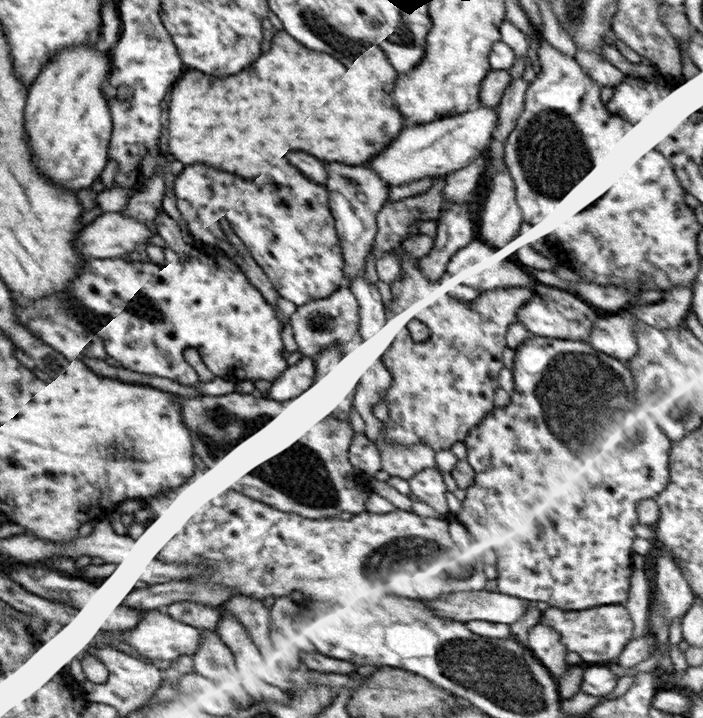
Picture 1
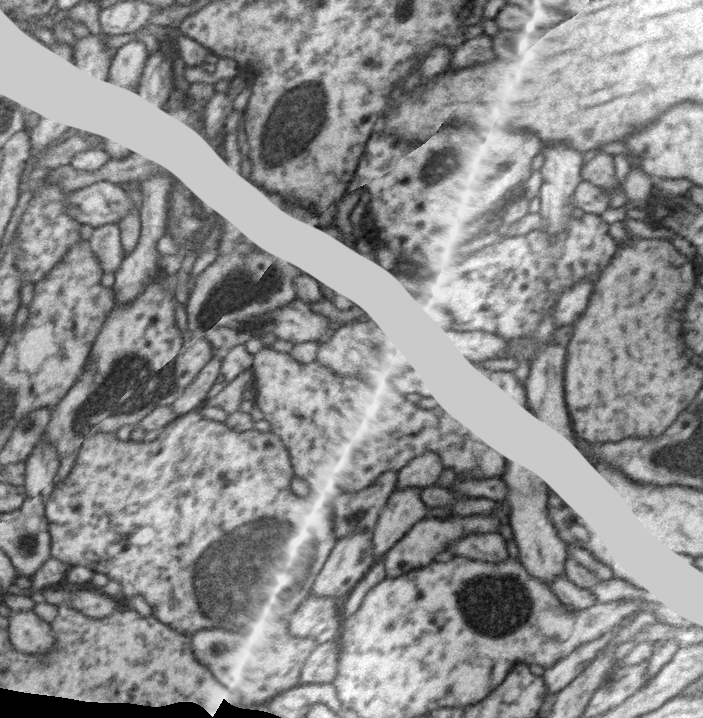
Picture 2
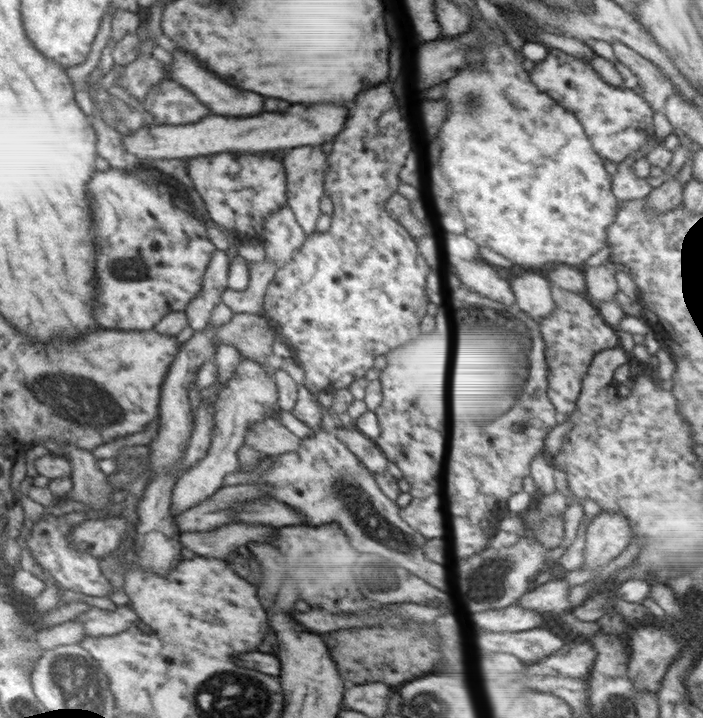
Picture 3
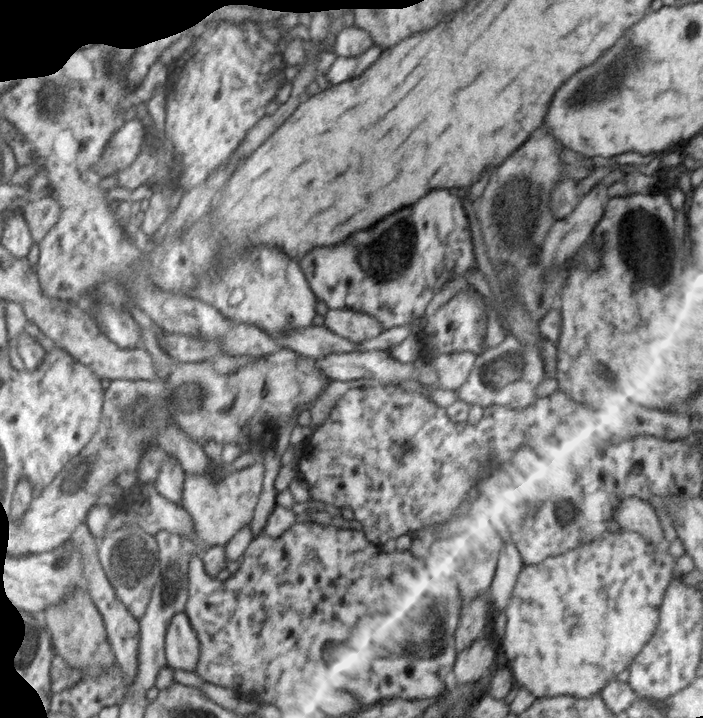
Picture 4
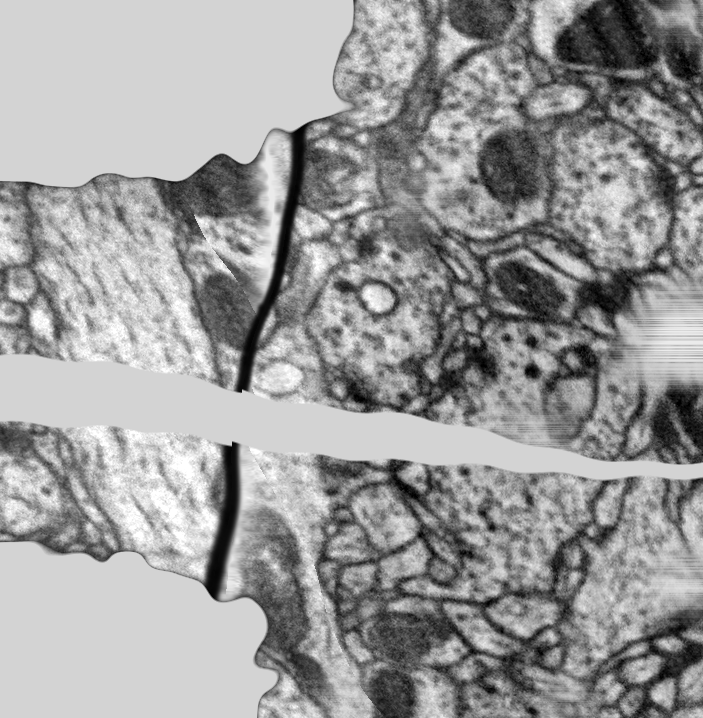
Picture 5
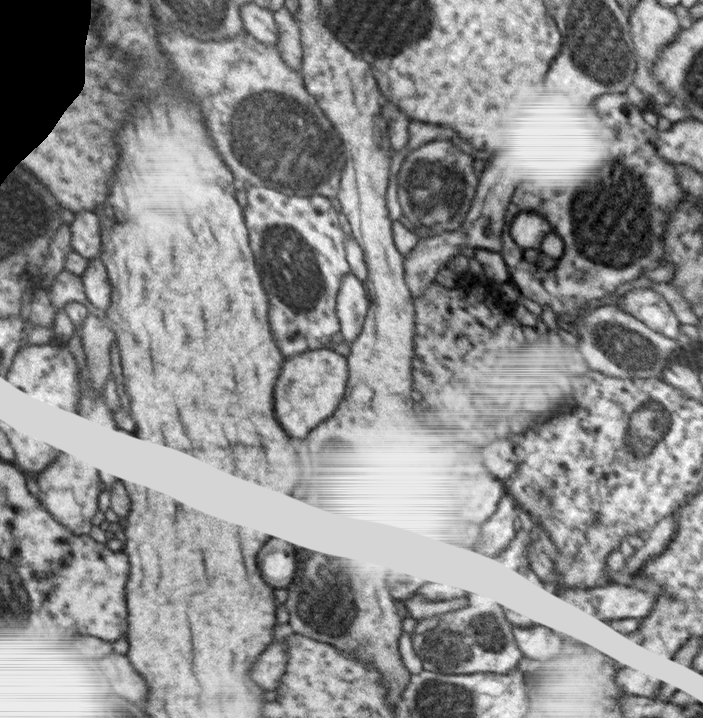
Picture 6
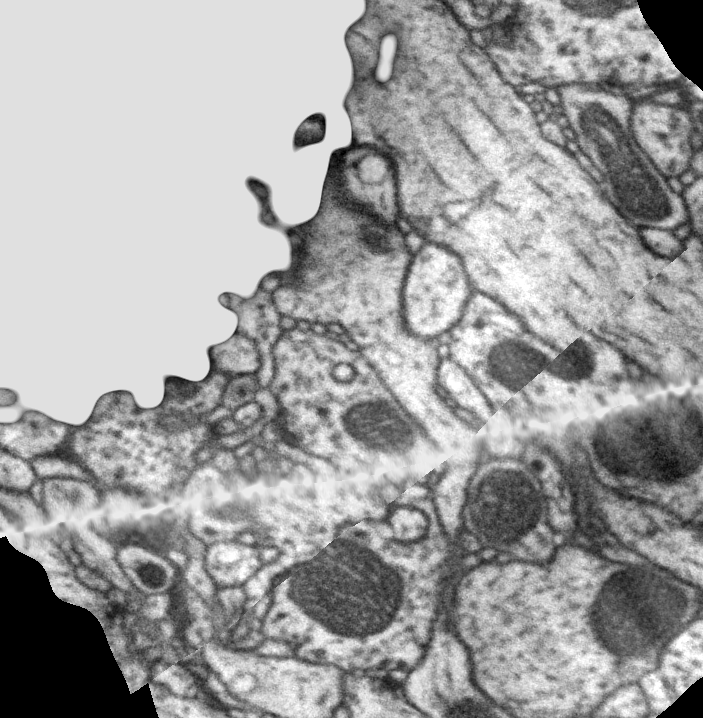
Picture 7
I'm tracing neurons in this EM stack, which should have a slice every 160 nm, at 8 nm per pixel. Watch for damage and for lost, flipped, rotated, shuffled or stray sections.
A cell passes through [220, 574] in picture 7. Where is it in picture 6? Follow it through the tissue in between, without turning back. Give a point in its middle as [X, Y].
[647, 306]

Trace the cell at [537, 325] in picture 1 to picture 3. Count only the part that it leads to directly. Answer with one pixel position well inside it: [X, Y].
[478, 277]

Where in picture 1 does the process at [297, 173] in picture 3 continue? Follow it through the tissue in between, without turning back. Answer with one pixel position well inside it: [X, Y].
[373, 312]

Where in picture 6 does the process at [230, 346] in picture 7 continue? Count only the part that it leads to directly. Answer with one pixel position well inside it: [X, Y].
[498, 457]

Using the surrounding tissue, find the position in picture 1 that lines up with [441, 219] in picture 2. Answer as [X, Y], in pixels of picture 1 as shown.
[216, 308]

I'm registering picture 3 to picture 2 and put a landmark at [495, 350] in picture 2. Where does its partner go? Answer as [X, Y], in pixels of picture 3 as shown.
[308, 176]

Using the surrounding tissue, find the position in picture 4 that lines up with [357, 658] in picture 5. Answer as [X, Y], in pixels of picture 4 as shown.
[99, 521]

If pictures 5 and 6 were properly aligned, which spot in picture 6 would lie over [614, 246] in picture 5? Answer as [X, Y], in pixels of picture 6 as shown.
[695, 303]

